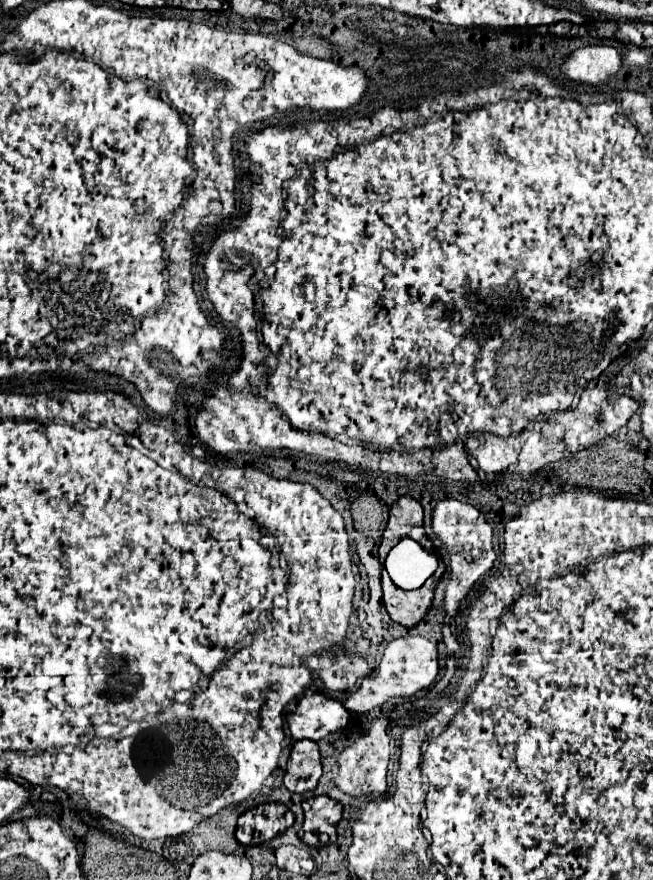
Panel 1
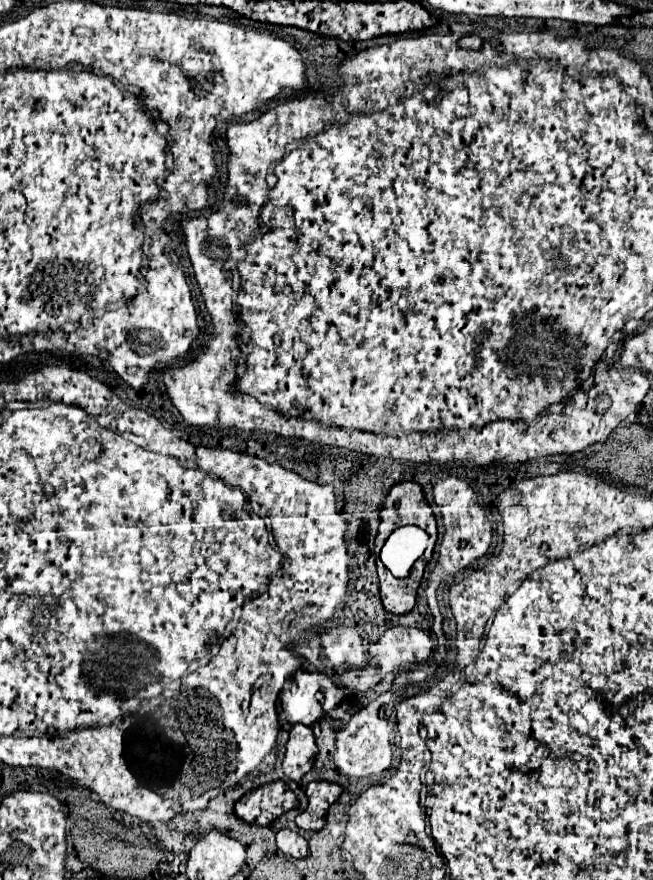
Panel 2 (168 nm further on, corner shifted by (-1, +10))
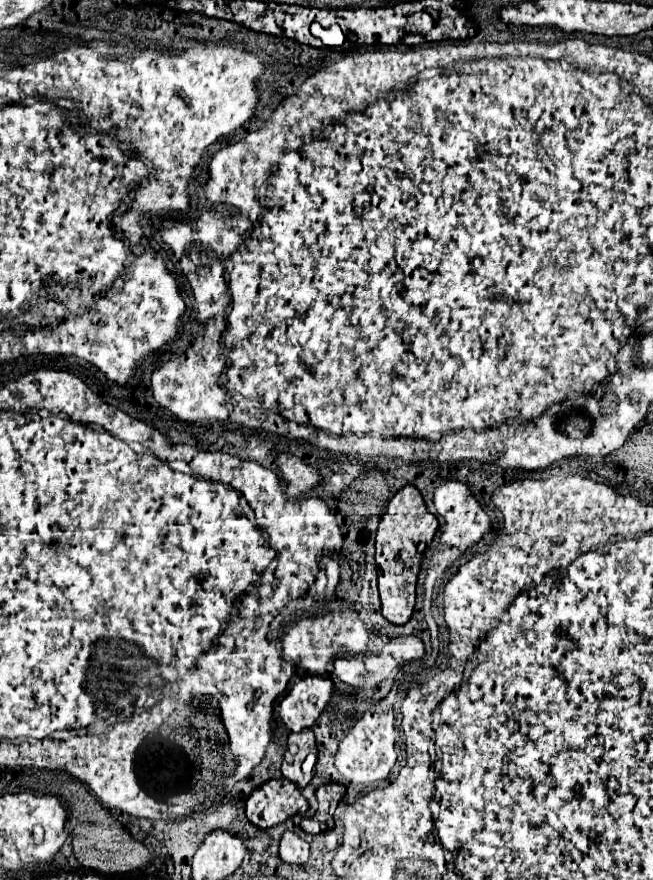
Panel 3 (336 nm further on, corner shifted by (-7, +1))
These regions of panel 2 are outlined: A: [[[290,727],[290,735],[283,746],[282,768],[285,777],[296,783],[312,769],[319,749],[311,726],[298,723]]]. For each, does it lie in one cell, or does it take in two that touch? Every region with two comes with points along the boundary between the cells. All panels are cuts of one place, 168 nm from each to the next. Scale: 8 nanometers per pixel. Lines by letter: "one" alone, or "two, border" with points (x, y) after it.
A: one

